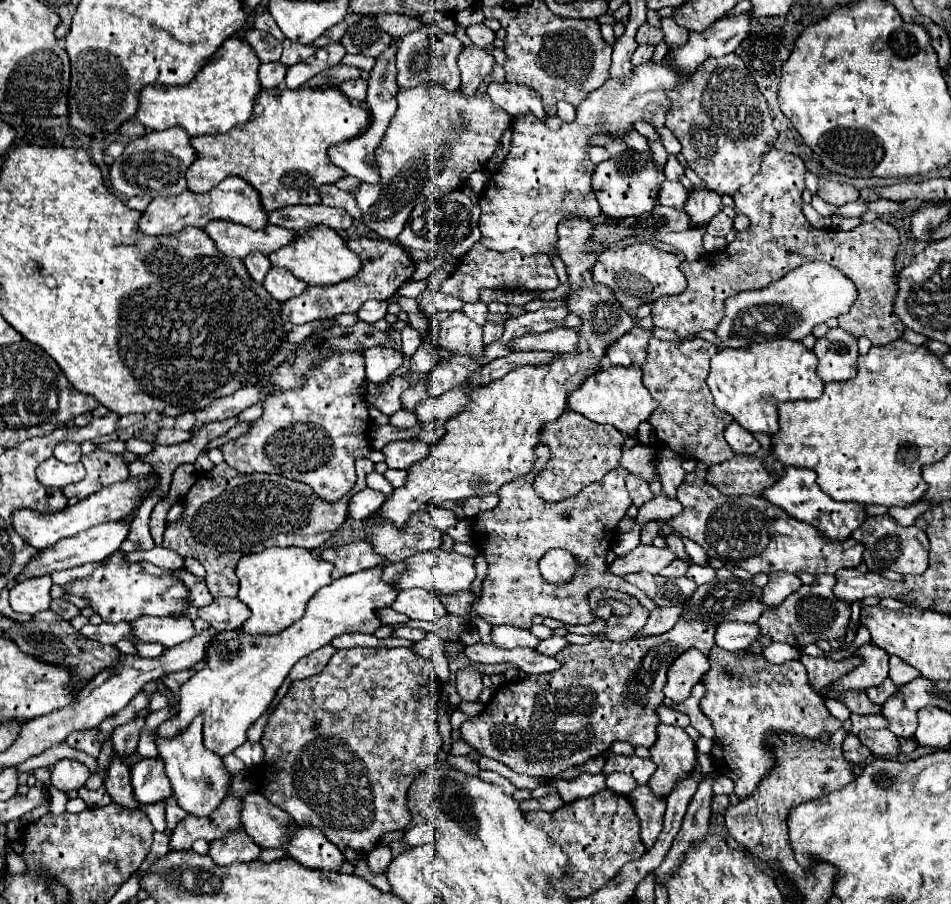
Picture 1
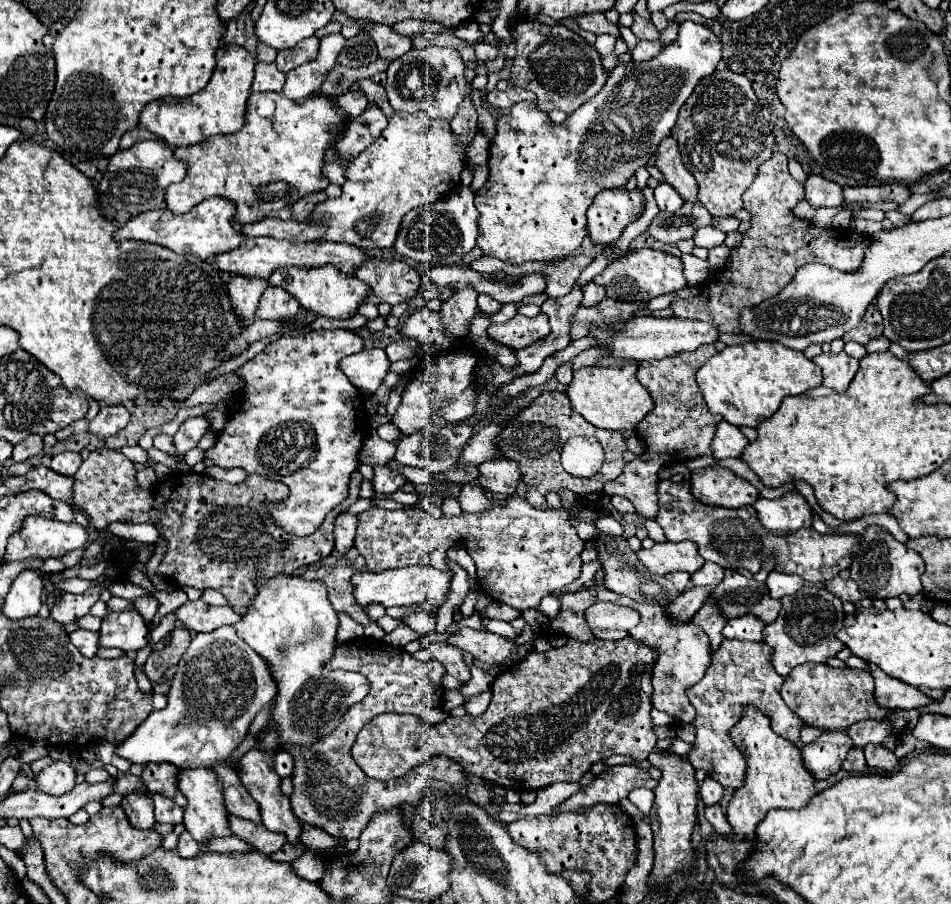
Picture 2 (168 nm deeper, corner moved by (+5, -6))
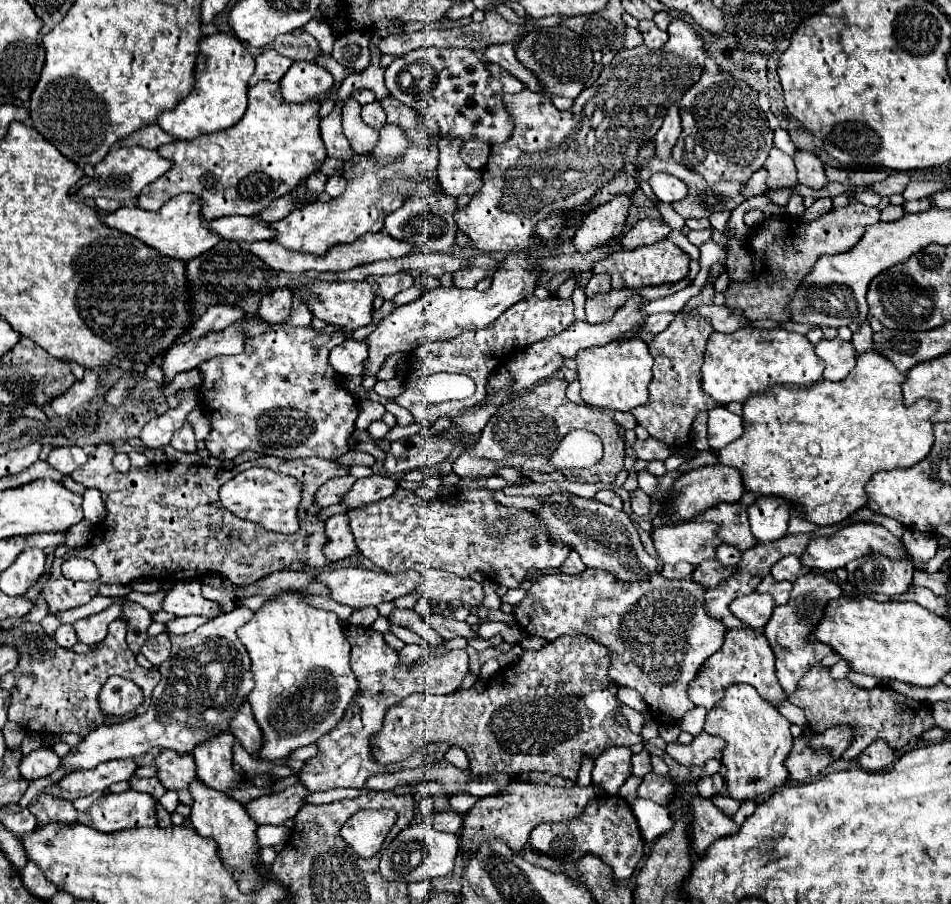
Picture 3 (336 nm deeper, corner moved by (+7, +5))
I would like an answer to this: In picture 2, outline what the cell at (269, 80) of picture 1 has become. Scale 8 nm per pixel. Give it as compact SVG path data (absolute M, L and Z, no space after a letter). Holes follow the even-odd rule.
M257 64L253 92L281 92L285 84L285 74L277 70L275 64Z

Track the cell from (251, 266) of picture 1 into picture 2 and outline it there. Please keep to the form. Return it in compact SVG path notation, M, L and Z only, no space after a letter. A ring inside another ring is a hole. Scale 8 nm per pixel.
M241 274L231 276L227 288L229 288L231 304L235 304L235 312L239 312L241 320L247 320L247 322L253 320L255 308L259 304L259 296L263 294L267 286L269 282L261 278L251 278L251 276L241 276Z

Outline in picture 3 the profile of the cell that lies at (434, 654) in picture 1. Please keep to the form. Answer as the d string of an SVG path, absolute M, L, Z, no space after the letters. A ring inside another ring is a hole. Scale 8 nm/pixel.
M327 569L315 575L319 583L323 583L329 589L329 597L341 605L349 605L353 609L363 609L363 607L377 607L383 601L393 601L399 595L407 595L417 589L420 576L417 571L405 571L405 573L375 573L367 569Z

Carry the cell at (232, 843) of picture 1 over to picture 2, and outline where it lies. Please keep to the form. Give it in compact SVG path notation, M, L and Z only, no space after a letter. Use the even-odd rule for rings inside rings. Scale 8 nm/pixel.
M227 816L229 826L231 826L231 834L237 838L243 838L245 844L249 844L251 848L263 852L263 854L273 854L283 846L283 836L275 834L275 832L267 832L263 828L263 824L251 824L249 820L239 820L235 816Z

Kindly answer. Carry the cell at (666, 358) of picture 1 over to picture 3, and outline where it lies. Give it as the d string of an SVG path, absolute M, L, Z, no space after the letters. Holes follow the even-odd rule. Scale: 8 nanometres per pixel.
M713 265L709 269L709 277L705 287L691 297L681 313L675 315L675 319L669 323L669 327L653 337L649 343L649 351L655 359L653 363L653 381L649 385L649 401L645 405L639 405L631 411L635 417L637 425L645 427L651 437L663 441L665 445L685 445L689 443L691 435L691 425L693 419L699 411L709 411L717 407L713 397L709 397L703 387L701 387L701 365L703 365L703 355L705 355L705 343L709 335L713 333L713 327L707 319L697 315L697 307L701 305L711 305L713 303L713 281L725 271L721 265Z

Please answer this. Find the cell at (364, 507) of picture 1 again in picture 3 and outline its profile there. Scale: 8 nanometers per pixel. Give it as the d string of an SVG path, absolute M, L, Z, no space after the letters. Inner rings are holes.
M333 515L325 521L325 535L327 543L323 545L323 555L331 561L341 561L357 553L353 533L349 527L347 515Z

